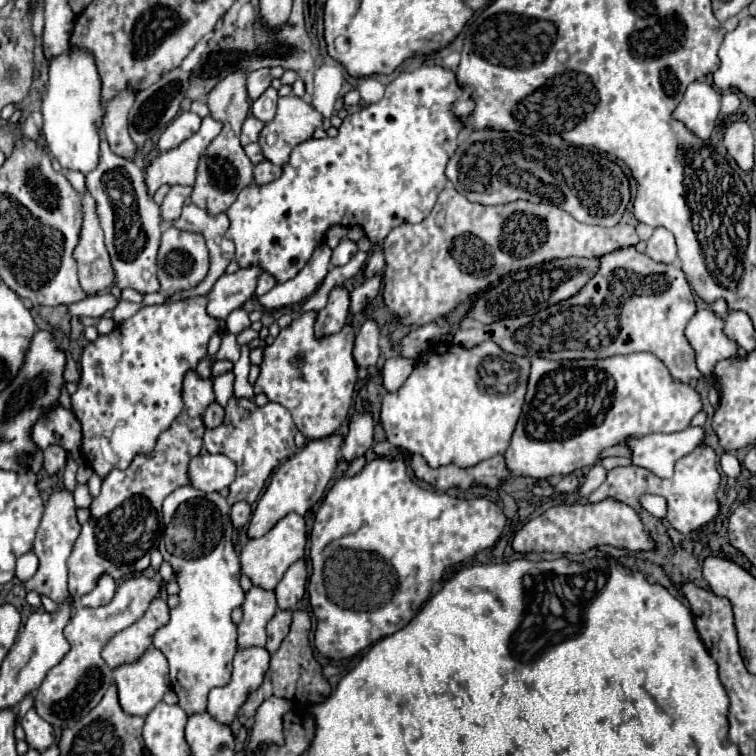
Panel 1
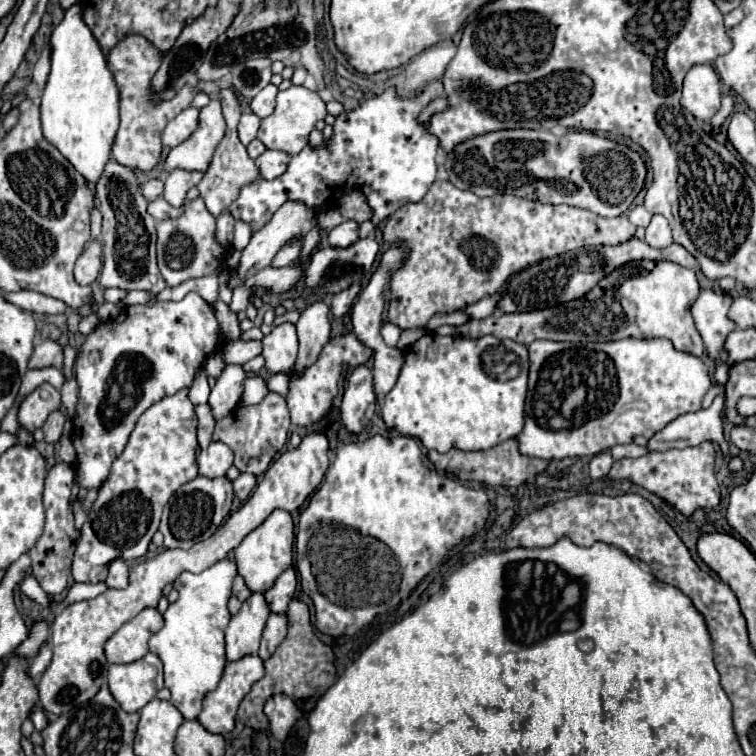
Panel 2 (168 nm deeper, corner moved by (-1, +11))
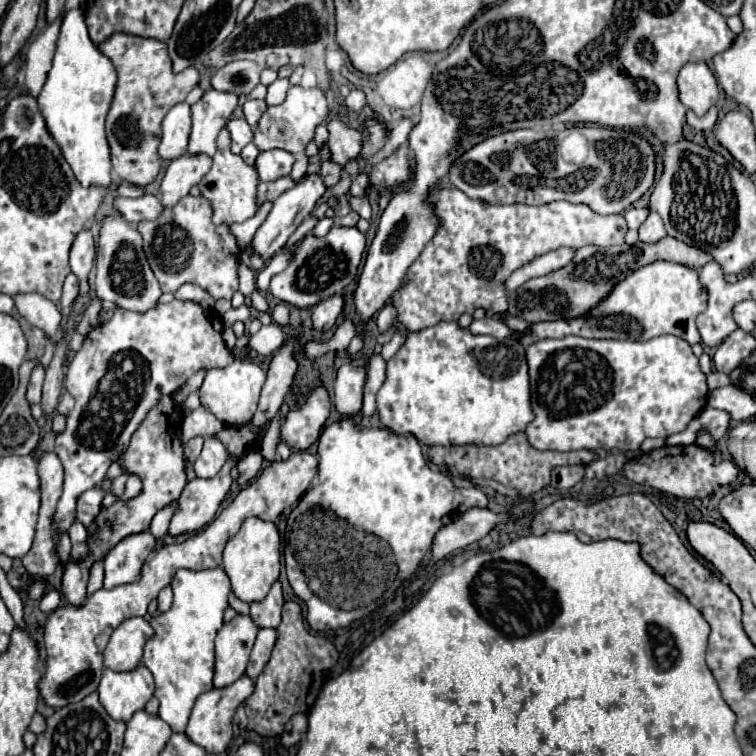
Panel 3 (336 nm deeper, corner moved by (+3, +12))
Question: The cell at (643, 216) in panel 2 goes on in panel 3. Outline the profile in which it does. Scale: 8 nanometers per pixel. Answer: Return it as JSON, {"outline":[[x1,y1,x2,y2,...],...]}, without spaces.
{"outline":[[627,208,625,210,625,220,627,220,627,226,629,228,639,228,641,222,647,218,649,210,645,208]]}

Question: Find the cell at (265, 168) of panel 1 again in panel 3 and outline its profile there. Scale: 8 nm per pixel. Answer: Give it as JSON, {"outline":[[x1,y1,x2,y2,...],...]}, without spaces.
{"outline":[[267,150,267,152,259,154,255,168,259,172,259,178,263,182,269,182,269,180,277,180,277,178,283,178,283,176,289,176,293,164,295,164,295,156,293,154,289,154,285,150]]}

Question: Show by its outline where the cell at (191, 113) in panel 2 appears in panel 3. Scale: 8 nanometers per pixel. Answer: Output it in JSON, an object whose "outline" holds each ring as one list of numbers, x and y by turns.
{"outline":[[187,102,175,104,163,120,163,138,159,144,159,156,163,160,175,160,187,152,187,140,191,132,191,110]]}

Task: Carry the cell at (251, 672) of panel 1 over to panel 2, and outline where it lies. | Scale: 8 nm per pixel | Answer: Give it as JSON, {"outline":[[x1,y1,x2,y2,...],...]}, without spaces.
{"outline":[[259,655,241,657,239,661,227,663,225,673,223,673,223,677,221,677,217,689,213,689,211,693,205,695,203,709,201,709,201,713,199,713,199,717,197,717,199,723,201,723,207,731,211,731,211,733,221,733,221,735,225,735,225,733,233,731,233,727,235,727,235,713,237,713,237,707,239,707,241,699,249,693,251,685,263,677,263,673,265,673,265,669,263,669,263,659,261,659]]}

